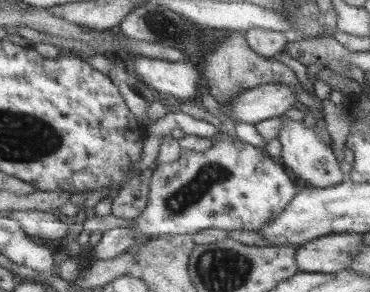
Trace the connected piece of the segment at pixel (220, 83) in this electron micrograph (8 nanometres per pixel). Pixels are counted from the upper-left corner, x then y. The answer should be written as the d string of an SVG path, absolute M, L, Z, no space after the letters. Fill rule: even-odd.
M230 30L228 38L224 39L212 54L206 56L206 62L202 68L201 76L208 82L208 88L211 95L219 102L231 102L235 96L238 96L244 90L254 88L258 85L268 83L284 83L295 88L299 101L308 106L310 110L322 108L324 102L316 97L315 93L311 94L304 90L300 81L298 81L294 71L274 57L266 58L254 52L250 48L244 33Z

